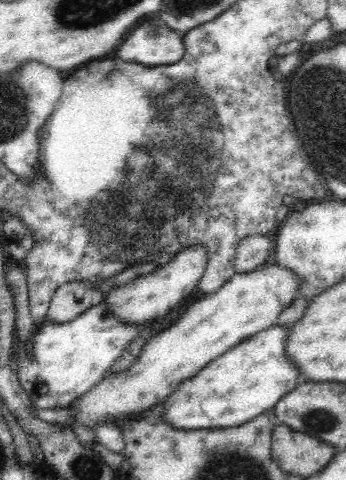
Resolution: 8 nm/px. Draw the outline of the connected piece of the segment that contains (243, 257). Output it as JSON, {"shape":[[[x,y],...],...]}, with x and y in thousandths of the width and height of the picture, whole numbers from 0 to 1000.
{"shape":[[[789,490],[711,492],[697,500],[676,544],[682,569],[728,567],[772,550],[792,533]]]}

